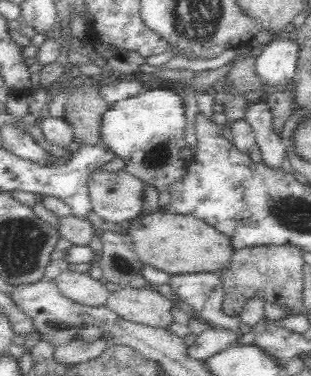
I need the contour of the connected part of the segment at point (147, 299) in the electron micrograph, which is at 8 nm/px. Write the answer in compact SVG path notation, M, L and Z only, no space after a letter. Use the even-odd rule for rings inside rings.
M130 284L121 285L108 293L105 305L121 318L132 322L162 328L167 328L168 323L173 322L170 299L149 285L142 288L134 288Z

